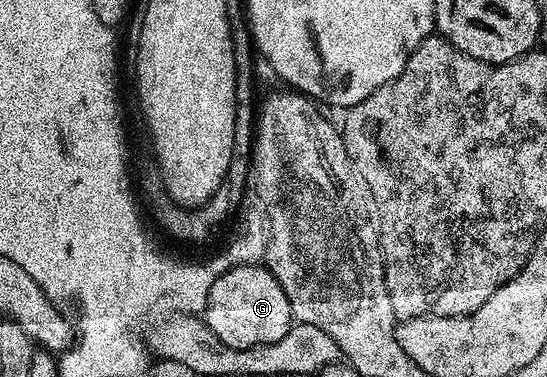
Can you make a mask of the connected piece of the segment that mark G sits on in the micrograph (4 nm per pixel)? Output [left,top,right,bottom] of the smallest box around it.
[202,263,294,349]

